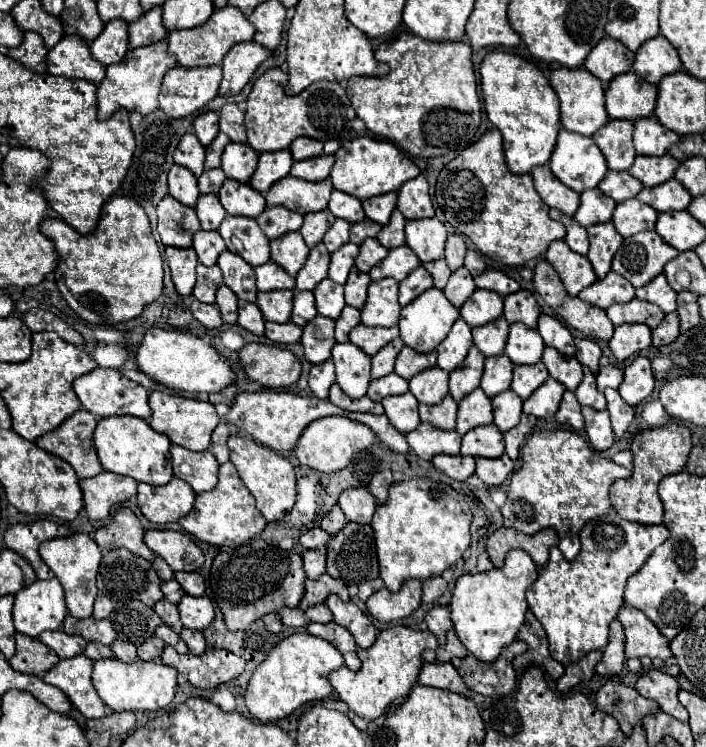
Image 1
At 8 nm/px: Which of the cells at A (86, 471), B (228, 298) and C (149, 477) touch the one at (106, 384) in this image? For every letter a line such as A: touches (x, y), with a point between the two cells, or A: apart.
A: touches (90, 413)
B: apart
C: touches (125, 415)

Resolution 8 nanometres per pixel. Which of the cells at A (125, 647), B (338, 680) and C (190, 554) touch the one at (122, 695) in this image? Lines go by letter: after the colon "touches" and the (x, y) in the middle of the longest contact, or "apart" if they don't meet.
A: touches (125, 661)
B: apart
C: apart

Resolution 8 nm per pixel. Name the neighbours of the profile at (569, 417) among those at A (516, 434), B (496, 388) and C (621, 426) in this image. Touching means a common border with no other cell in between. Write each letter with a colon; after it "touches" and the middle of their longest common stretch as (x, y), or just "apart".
A: apart
B: apart
C: apart

